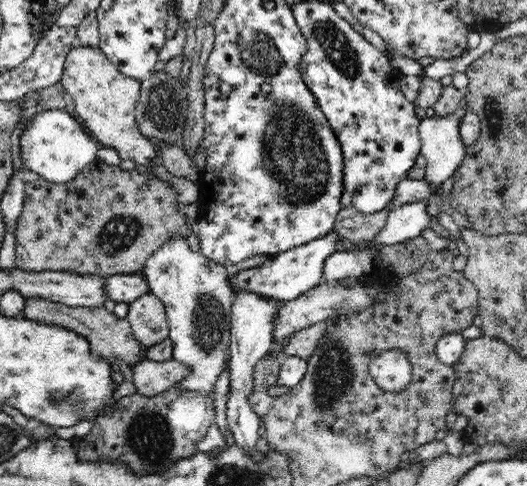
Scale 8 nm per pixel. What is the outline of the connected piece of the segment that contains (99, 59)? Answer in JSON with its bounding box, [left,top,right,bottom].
[60,46,199,204]

